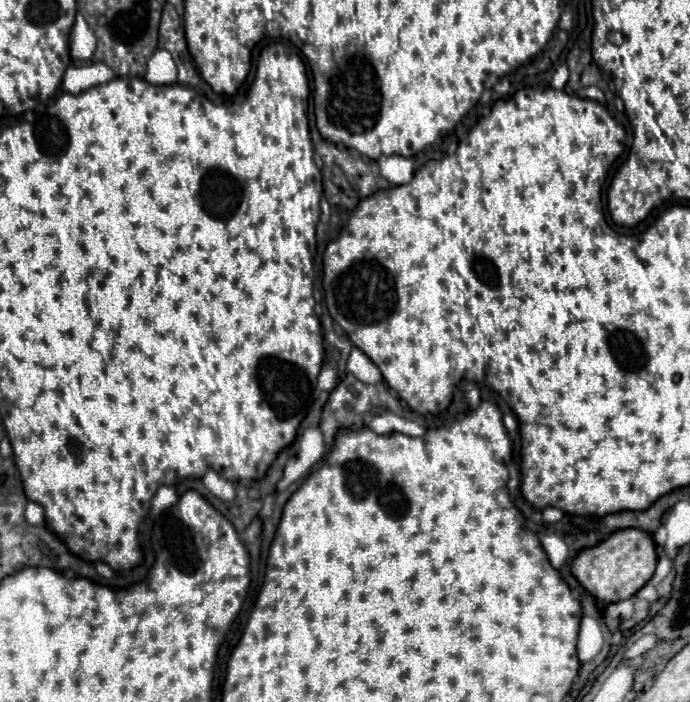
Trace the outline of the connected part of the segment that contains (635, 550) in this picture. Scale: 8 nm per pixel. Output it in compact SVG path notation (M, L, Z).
M620 529L594 547L582 549L572 561L572 575L584 585L584 589L602 603L616 603L630 599L642 589L656 569L656 545L650 533L642 529Z

